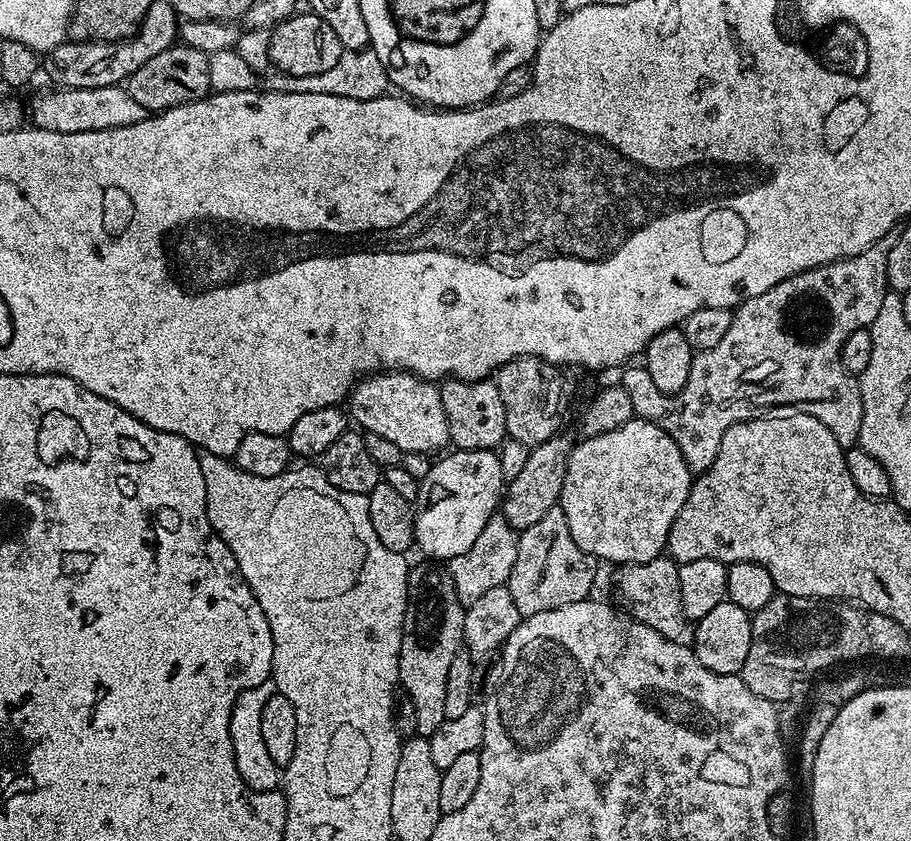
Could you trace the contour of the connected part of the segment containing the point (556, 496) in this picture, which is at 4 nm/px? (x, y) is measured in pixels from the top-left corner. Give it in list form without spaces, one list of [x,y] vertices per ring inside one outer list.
[[[555,436],[531,449],[526,458],[526,467],[520,471],[518,478],[507,481],[502,497],[502,515],[517,533],[525,532],[534,526],[534,522],[539,522],[552,508],[559,505],[562,482],[566,482],[566,466],[574,447],[573,441],[568,441],[566,436]]]

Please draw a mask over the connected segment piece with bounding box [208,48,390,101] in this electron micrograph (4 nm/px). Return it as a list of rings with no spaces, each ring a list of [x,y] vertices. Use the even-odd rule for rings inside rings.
[[[226,49],[209,53],[210,84],[212,92],[270,92],[284,94],[331,94],[334,97],[356,98],[359,101],[368,101],[370,98],[380,97],[389,89],[388,75],[381,60],[370,49],[345,51],[330,69],[320,74],[286,75],[282,71],[269,66],[266,71],[252,72],[250,66],[237,55],[235,49]]]

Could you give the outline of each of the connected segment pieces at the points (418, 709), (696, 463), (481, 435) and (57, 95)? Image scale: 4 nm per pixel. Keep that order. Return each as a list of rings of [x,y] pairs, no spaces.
[[[436,562],[411,565],[408,573],[408,605],[404,615],[404,637],[400,643],[399,687],[414,702],[419,735],[427,738],[442,726],[446,714],[446,680],[454,654],[464,648],[465,604],[454,590],[447,567]]]
[[[886,235],[861,256],[799,272],[778,282],[778,286],[770,286],[770,290],[758,294],[758,298],[740,301],[726,338],[722,338],[718,346],[693,355],[686,386],[672,396],[662,394],[658,386],[654,386],[644,367],[625,367],[619,373],[618,383],[626,390],[636,416],[666,430],[666,434],[678,442],[678,450],[682,450],[682,458],[686,458],[688,468],[694,474],[702,473],[712,465],[722,446],[722,434],[726,434],[730,426],[743,420],[754,420],[769,410],[788,410],[793,406],[795,411],[818,418],[844,449],[855,449],[862,430],[862,394],[859,379],[845,370],[840,355],[846,338],[850,338],[854,330],[872,325],[874,318],[878,318],[878,310],[882,310],[882,298],[890,290],[886,262],[895,241],[895,235]]]
[[[447,379],[439,385],[442,410],[446,410],[448,439],[453,449],[496,450],[508,436],[506,430],[506,406],[502,406],[502,394],[495,379],[454,380]]]
[[[115,84],[114,86],[94,86],[93,88],[62,88],[57,87],[56,92],[48,92],[45,96],[40,96],[30,108],[30,120],[35,127],[42,130],[50,130],[58,134],[78,134],[79,132],[89,132],[90,130],[114,130],[122,126],[134,126],[134,122],[142,122],[150,113],[134,98],[130,98],[127,87]]]

